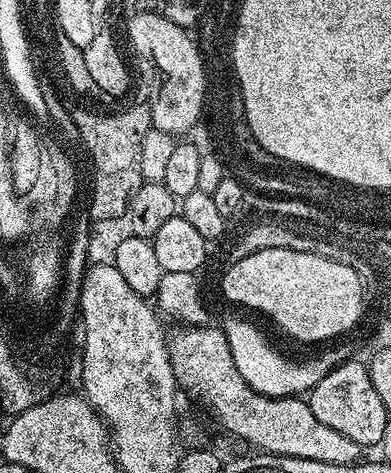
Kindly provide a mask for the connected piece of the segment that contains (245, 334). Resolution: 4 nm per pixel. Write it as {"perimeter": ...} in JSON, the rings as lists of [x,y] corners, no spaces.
{"perimeter":[[[231,317],[225,323],[222,322],[221,328],[227,337],[239,373],[256,392],[263,393],[265,396],[297,397],[306,394],[338,364],[346,363],[354,356],[352,345],[343,343],[338,349],[329,349],[319,357],[297,361],[279,353],[253,324],[239,317]]]}

